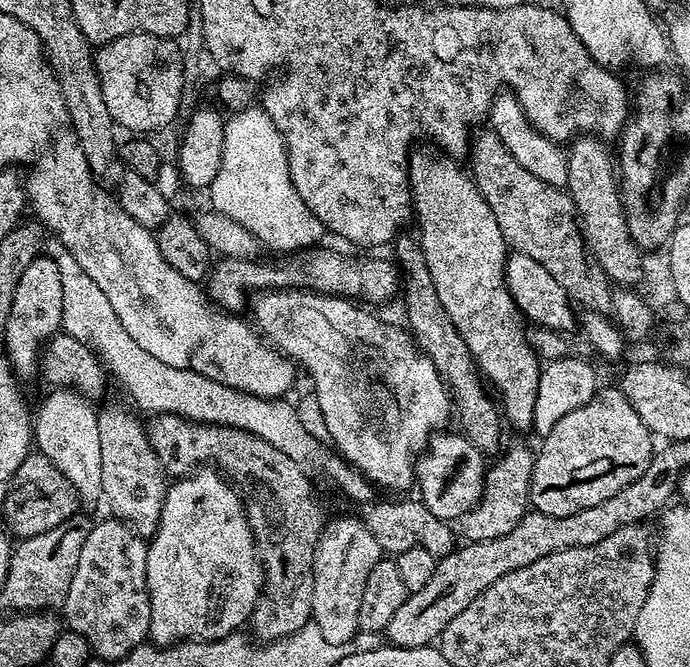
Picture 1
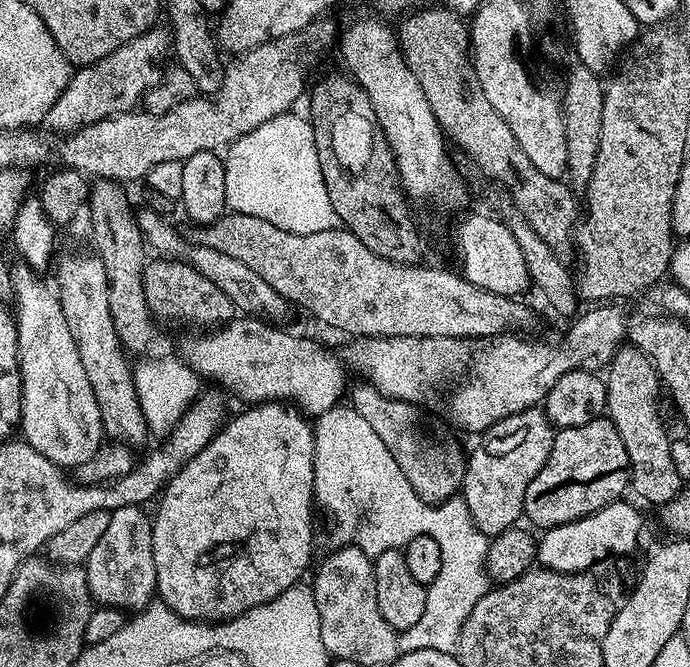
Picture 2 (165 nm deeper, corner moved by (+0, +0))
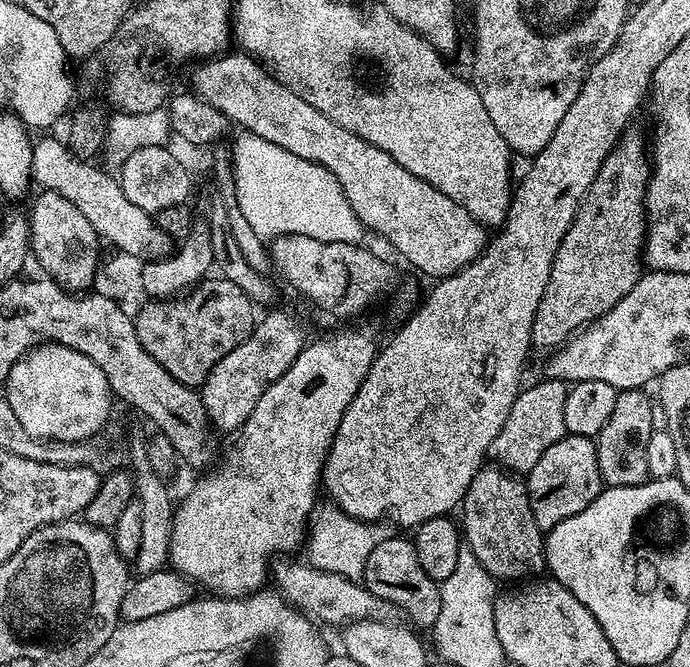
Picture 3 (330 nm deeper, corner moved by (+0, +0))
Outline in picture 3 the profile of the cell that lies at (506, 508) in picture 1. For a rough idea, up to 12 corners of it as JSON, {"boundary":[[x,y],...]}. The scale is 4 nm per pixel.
{"boundary":[[543,379],[516,395],[490,449],[527,474],[566,434],[569,385]]}

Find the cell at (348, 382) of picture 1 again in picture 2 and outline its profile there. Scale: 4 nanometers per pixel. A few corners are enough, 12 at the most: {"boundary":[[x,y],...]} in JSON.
{"boundary":[[145,206],[134,216],[157,257],[206,274],[241,313],[284,322],[288,301],[250,266],[184,241]]}

